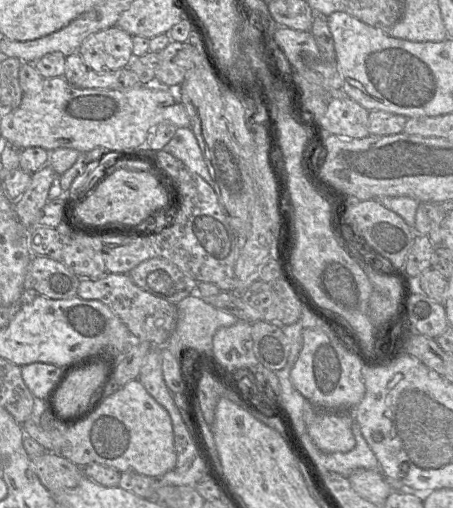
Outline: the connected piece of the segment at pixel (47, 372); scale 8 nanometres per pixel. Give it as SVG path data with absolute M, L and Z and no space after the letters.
M32 363L21 366L21 376L32 395L43 399L62 374L62 369L55 364Z

